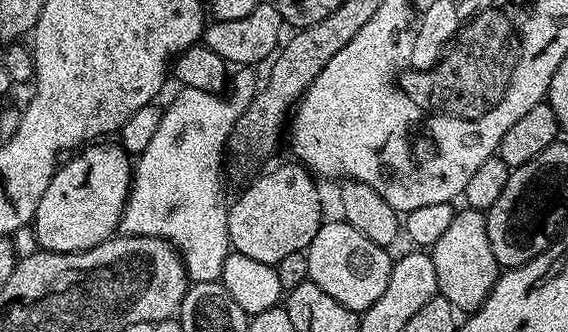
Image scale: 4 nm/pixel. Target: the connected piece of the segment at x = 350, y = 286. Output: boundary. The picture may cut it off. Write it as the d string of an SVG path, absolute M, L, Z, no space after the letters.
M325 220L320 226L318 235L307 247L308 280L313 281L326 295L338 299L342 307L353 309L355 313L362 314L378 299L382 299L382 291L386 291L386 283L390 279L393 258L388 257L389 250L385 246L366 239L359 231L354 231L347 221Z

